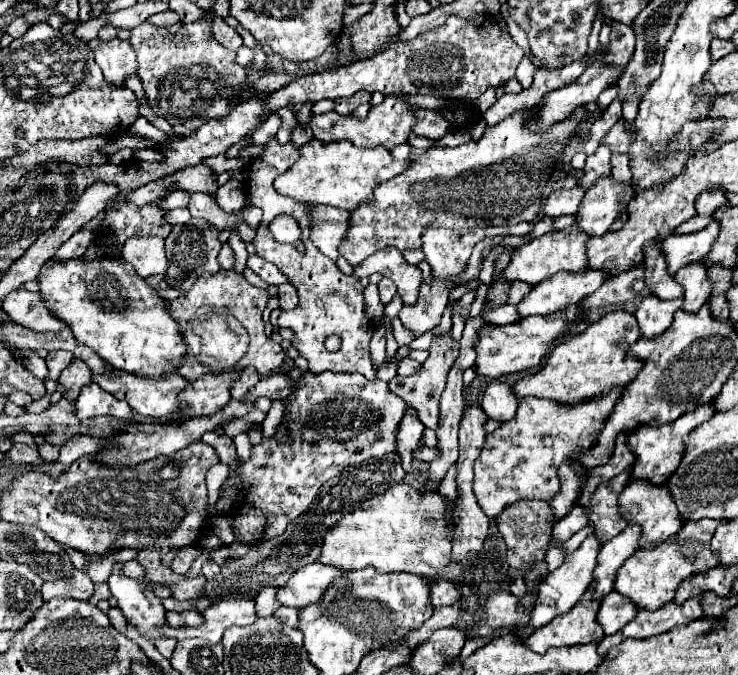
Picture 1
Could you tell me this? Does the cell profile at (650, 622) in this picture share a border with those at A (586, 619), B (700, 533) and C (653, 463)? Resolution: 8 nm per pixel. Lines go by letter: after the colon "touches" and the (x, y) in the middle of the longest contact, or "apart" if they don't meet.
A: apart
B: touches (656, 608)
C: apart

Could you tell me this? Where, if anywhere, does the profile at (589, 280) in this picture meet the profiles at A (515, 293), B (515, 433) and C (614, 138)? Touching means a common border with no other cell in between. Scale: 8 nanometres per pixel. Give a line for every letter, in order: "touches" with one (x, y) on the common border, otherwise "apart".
A: touches (524, 296)
B: apart
C: apart

